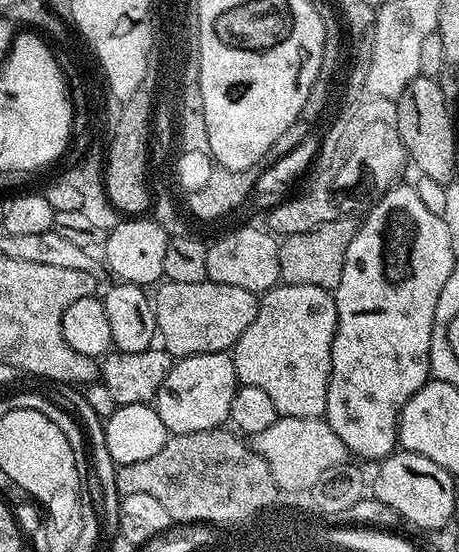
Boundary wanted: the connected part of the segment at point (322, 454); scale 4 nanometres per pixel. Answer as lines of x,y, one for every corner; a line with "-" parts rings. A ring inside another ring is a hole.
279,417
274,426
251,437
250,443
264,459
266,466
270,466
270,474
274,474
274,482
280,492
315,488
322,474
330,470
330,466
343,464
350,456
342,438
338,438
338,434
330,430
327,420
323,418

